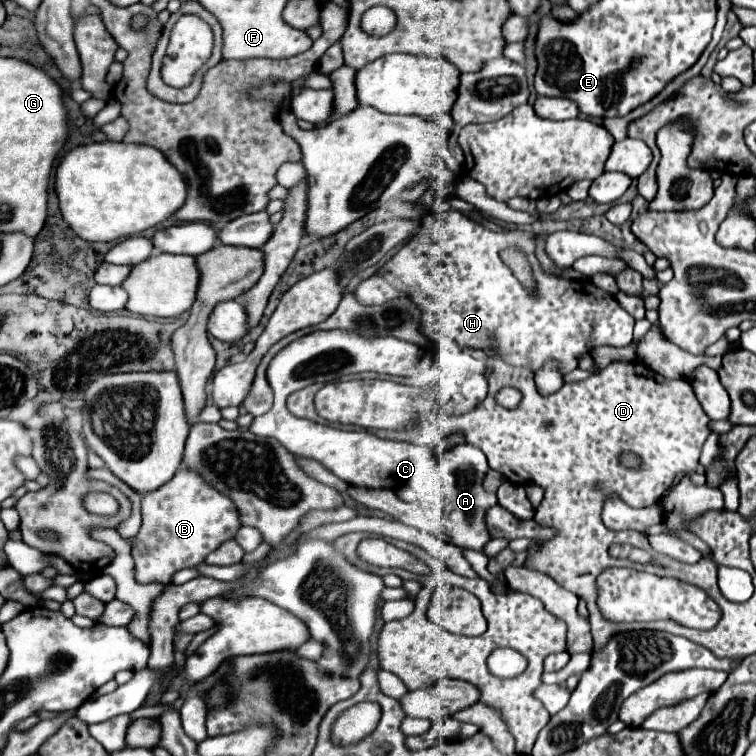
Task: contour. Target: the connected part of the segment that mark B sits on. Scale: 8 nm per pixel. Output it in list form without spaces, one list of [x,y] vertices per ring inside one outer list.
[[[180,468],[166,486],[160,486],[158,490],[142,498],[142,526],[132,540],[132,560],[134,560],[136,582],[142,582],[142,584],[156,582],[164,586],[170,584],[174,572],[184,568],[196,568],[198,564],[202,564],[210,552],[214,552],[226,540],[232,540],[240,530],[240,526],[242,526],[240,512],[226,494],[210,486],[206,478],[198,474],[194,468]]]

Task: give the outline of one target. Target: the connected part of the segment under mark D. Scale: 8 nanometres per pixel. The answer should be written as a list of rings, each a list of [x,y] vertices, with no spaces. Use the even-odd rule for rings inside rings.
[[[466,358],[464,368],[482,372],[488,378],[488,396],[466,414],[442,416],[440,440],[460,434],[464,444],[472,444],[486,454],[492,470],[498,470],[516,484],[534,482],[544,488],[544,502],[536,510],[534,520],[554,526],[558,536],[550,542],[534,540],[534,550],[528,550],[526,562],[556,576],[560,586],[586,600],[596,648],[608,642],[614,632],[646,629],[642,623],[615,624],[604,616],[592,616],[592,582],[606,568],[654,572],[654,566],[616,560],[608,554],[608,548],[616,542],[638,546],[638,532],[608,530],[600,520],[600,512],[608,496],[620,496],[632,508],[652,506],[678,474],[690,474],[698,468],[698,454],[702,442],[706,442],[704,434],[710,434],[710,418],[698,406],[690,382],[668,380],[658,374],[650,376],[634,362],[612,362],[598,376],[564,384],[552,396],[540,396],[534,374],[494,360],[490,360],[490,366],[492,372],[486,374],[484,362]],[[504,386],[516,388],[522,394],[516,408],[504,408],[496,402],[496,394]],[[624,452],[638,454],[640,468],[622,466],[620,454]]]

